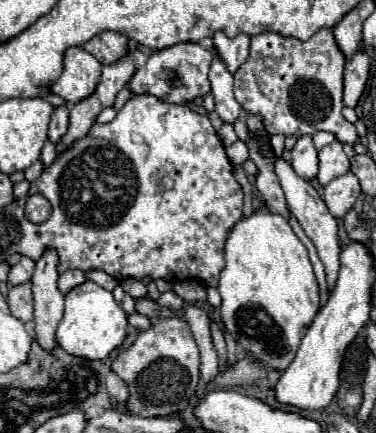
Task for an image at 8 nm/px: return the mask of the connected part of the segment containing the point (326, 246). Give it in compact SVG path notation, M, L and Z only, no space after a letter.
M276 159L274 161L274 167L276 167L276 175L280 179L280 185L284 189L284 195L286 195L286 201L288 201L288 207L290 211L296 215L298 223L302 225L304 233L308 235L308 239L314 243L324 267L326 267L326 283L328 283L328 291L332 291L332 285L336 285L336 277L338 277L338 267L340 267L340 237L338 237L338 223L336 219L328 213L322 197L318 195L318 191L308 183L304 181L302 177L298 177L294 173L294 169L284 161L284 159Z

